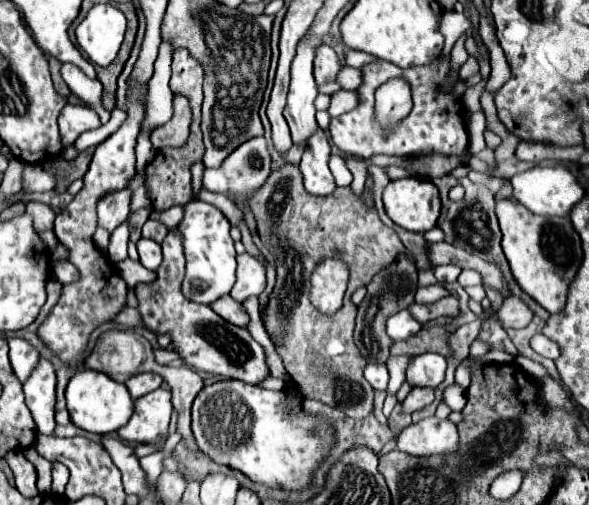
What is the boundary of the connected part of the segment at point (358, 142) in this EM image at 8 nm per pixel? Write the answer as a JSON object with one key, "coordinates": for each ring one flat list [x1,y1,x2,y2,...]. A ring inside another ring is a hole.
{"coordinates":[[439,56,437,62,431,66,415,66,401,70,387,60,375,60,361,68,363,82,355,90,359,96,359,104,337,118,331,118,329,134,333,144,347,156,355,156,367,160,375,154,385,156,427,156,427,154,441,154,441,156,461,156,469,146,467,134,467,110,463,102,455,96,455,84,447,84,451,74,451,60,447,56],[405,76,411,84,413,92,413,110,411,114,401,120,389,134,385,134,371,118,373,114,373,94,377,86,387,82,389,78]]}

